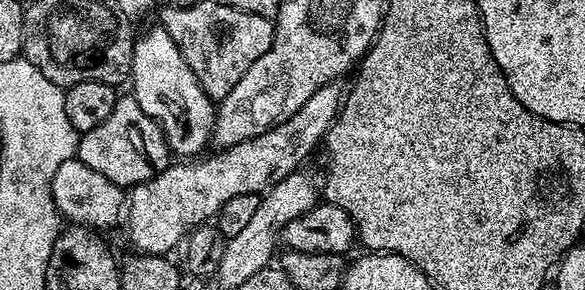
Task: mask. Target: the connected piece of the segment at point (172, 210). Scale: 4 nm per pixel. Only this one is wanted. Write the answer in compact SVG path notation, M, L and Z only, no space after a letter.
M336 83L318 89L294 117L284 120L253 139L233 147L217 150L217 155L199 161L180 161L160 171L149 183L131 188L126 199L128 239L141 255L167 256L181 246L188 232L198 224L211 220L235 195L260 195L278 181L301 170L315 147L323 144L324 136L340 111L342 91Z

